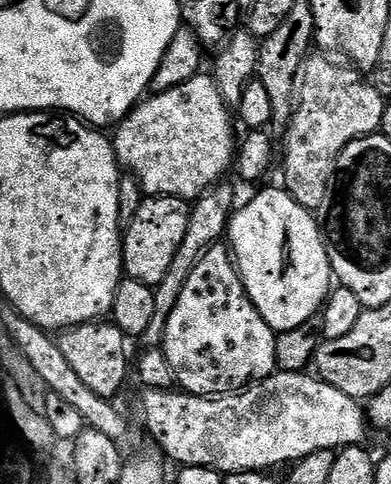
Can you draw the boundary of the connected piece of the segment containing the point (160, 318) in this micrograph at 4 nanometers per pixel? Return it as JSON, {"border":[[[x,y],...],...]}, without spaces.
{"border":[[[221,182],[212,185],[199,200],[191,205],[186,238],[182,238],[182,246],[178,246],[178,254],[174,254],[174,262],[170,262],[170,270],[166,270],[166,278],[162,278],[162,282],[154,288],[154,315],[150,317],[150,326],[142,337],[145,349],[160,348],[163,345],[166,322],[170,322],[170,314],[178,303],[178,294],[182,294],[182,286],[186,286],[186,278],[190,278],[190,270],[198,266],[198,262],[214,245],[221,243],[237,204],[235,190],[228,185],[228,182]]]}

